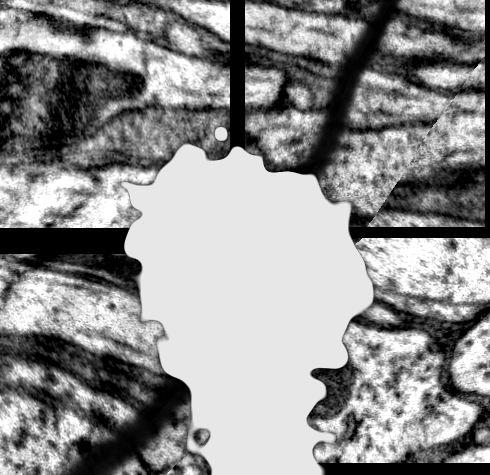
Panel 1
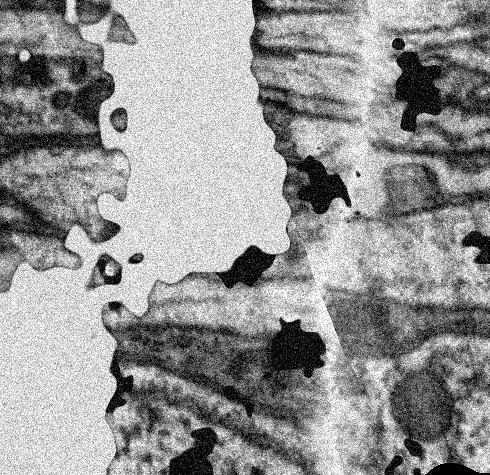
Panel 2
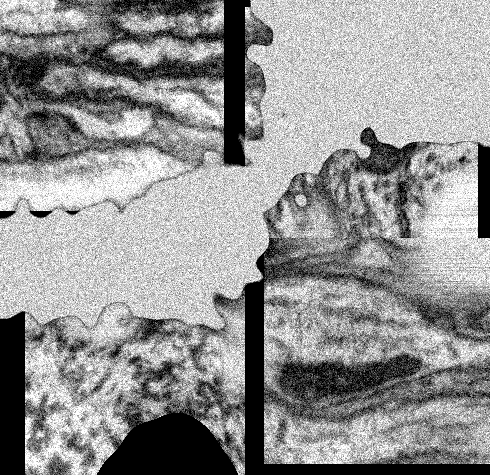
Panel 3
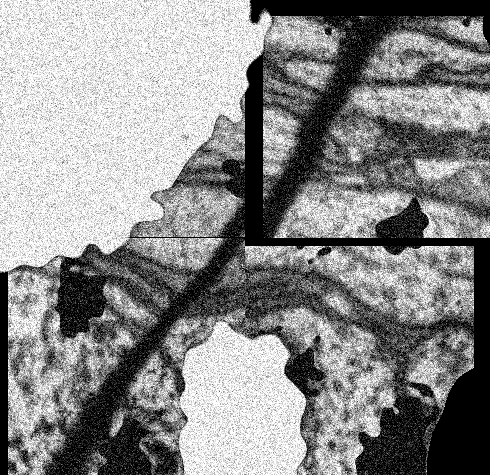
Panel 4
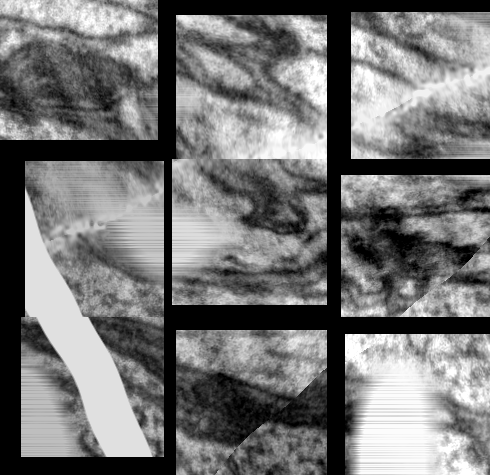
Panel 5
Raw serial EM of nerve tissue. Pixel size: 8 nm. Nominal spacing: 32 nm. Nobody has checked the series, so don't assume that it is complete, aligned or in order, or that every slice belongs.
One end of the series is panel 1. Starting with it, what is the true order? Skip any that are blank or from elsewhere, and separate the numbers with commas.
1, 4, 5, 3, 2

